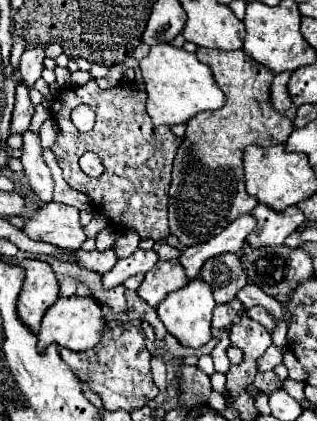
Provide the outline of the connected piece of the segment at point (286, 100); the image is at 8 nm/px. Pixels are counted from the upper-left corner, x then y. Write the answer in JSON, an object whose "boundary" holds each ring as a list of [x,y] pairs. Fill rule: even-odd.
{"boundary":[[[281,72],[281,74],[275,74],[273,80],[271,80],[271,104],[277,112],[281,112],[283,116],[287,116],[291,122],[295,120],[295,112],[297,112],[297,106],[291,102],[291,98],[285,94],[285,86],[289,82],[289,72]]]}

